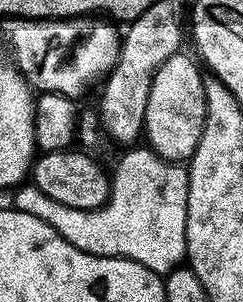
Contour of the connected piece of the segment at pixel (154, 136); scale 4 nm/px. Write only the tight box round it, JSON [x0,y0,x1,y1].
[143,55,205,162]

